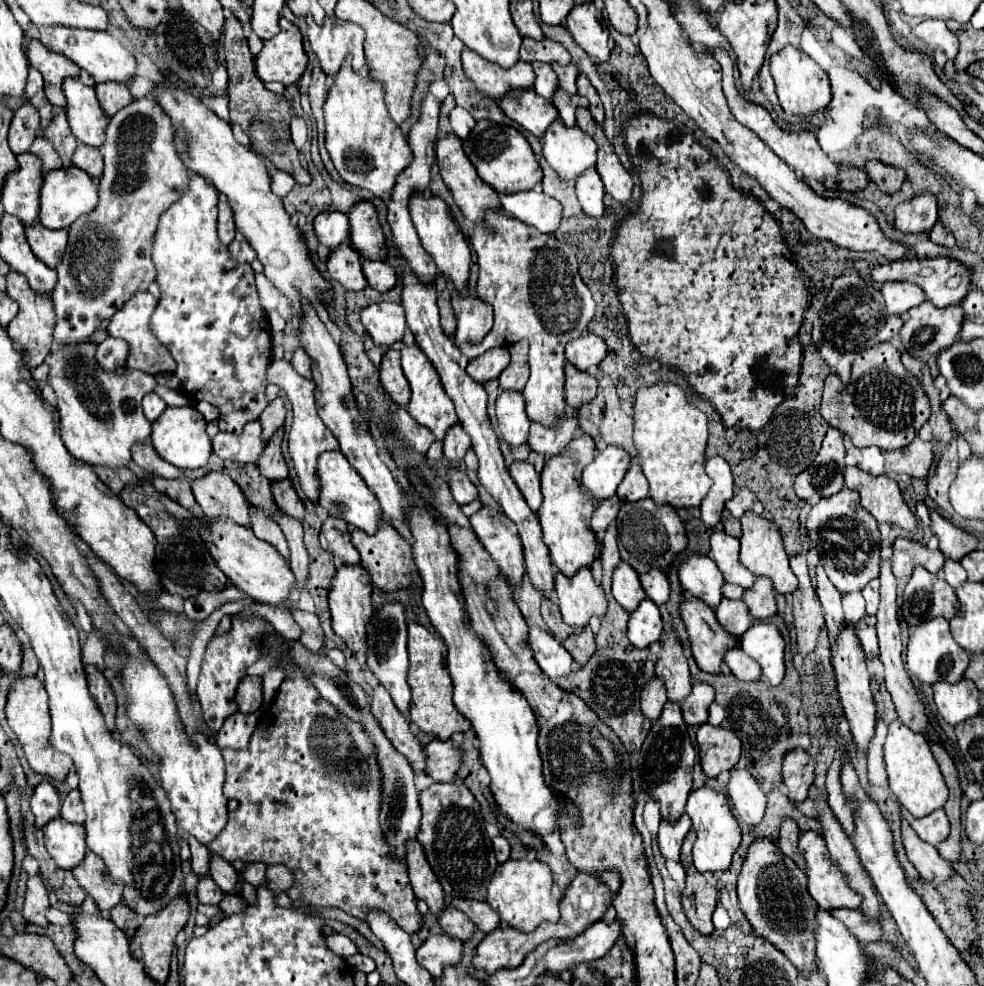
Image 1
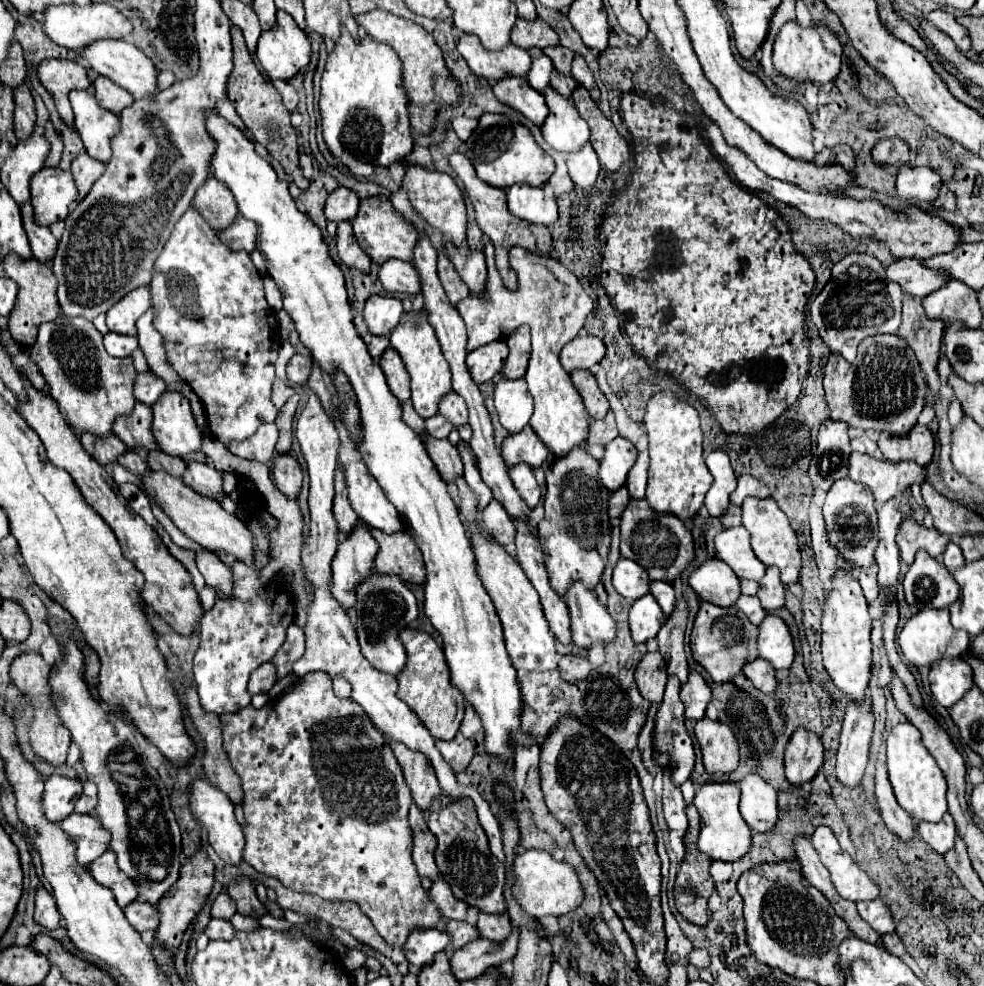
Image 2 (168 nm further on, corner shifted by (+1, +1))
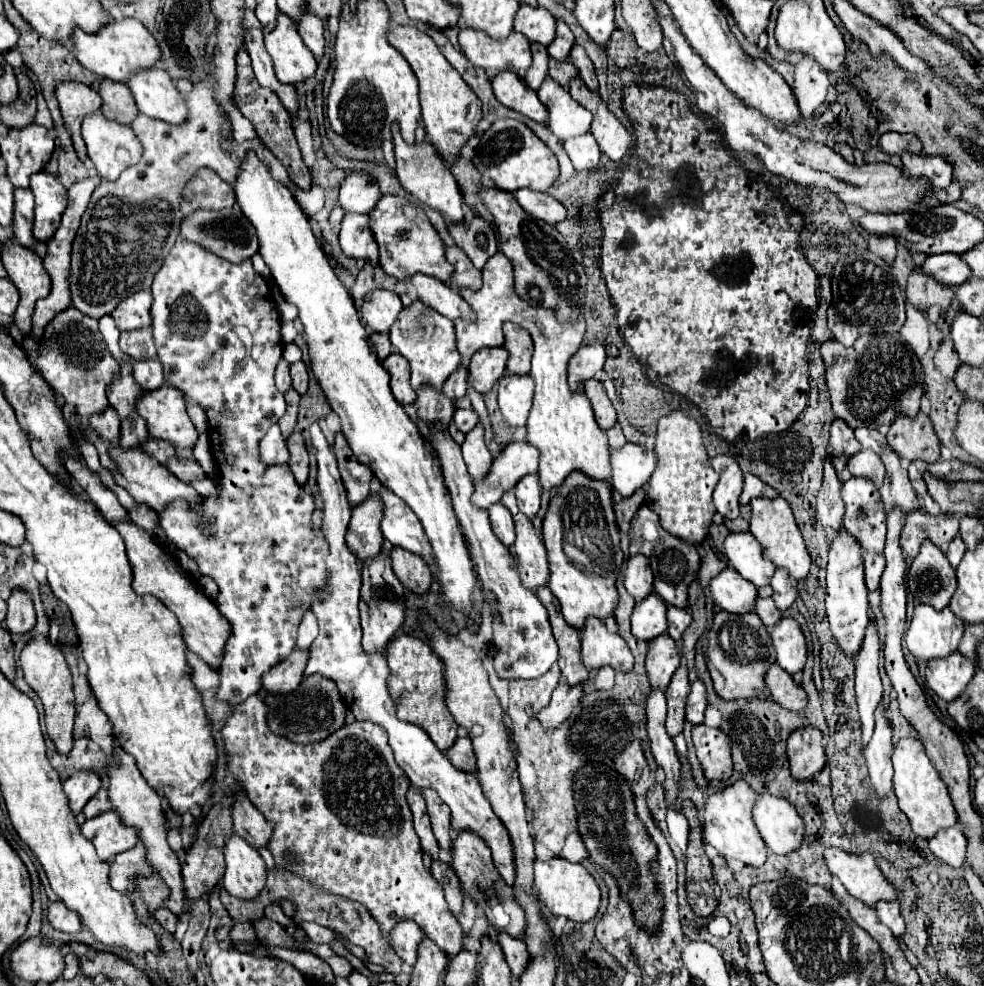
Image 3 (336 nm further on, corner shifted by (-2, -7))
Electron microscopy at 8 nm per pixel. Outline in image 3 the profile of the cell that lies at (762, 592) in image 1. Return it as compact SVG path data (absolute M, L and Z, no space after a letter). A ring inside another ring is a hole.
M778 568L770 584L772 584L772 588L774 588L774 596L772 596L772 598L774 598L776 606L778 606L782 612L788 610L788 608L794 604L794 600L798 598L798 588L796 588L796 582L790 580L786 568Z

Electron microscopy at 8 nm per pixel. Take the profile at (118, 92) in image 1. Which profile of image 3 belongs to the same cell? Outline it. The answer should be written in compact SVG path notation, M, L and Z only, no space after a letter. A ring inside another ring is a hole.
M104 78L98 92L102 96L102 114L108 120L114 120L118 124L130 124L138 116L134 96L126 84Z

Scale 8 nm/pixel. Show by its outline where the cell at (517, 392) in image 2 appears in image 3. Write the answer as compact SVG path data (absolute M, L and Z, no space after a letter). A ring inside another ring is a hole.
M506 374L500 378L498 386L498 404L504 420L510 426L524 426L532 406L534 380L530 374Z

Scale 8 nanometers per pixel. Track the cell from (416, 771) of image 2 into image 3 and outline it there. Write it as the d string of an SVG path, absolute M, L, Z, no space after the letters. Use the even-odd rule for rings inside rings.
M430 788L426 790L420 790L424 800L426 800L426 806L428 806L428 814L430 814L430 820L432 820L432 830L434 830L434 836L440 844L442 850L450 852L450 844L452 844L452 836L450 836L450 810L446 808L446 804L442 804L442 800L438 800L438 794Z

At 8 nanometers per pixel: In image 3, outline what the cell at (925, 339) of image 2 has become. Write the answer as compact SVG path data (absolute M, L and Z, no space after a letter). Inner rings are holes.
M914 266L912 274L908 276L908 286L906 286L908 302L912 302L916 308L930 308L932 304L940 304L944 312L954 298L954 290L942 288L942 284L938 284L936 280L930 280L930 276L922 276L918 268L920 266Z

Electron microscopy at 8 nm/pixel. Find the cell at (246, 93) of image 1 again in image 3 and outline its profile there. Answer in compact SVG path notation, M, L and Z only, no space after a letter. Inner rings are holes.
M244 48L238 50L236 66L238 66L238 82L236 82L236 90L234 90L234 104L252 122L256 134L266 144L266 148L286 166L290 180L298 188L302 188L304 192L310 190L310 170L300 156L300 148L298 148L298 142L296 142L294 130L292 130L292 120L290 120L288 112L282 108L282 104L278 102L278 96L274 96L274 92L270 92L268 88L262 88L258 84L258 80L254 80L254 72L250 68L250 56Z

